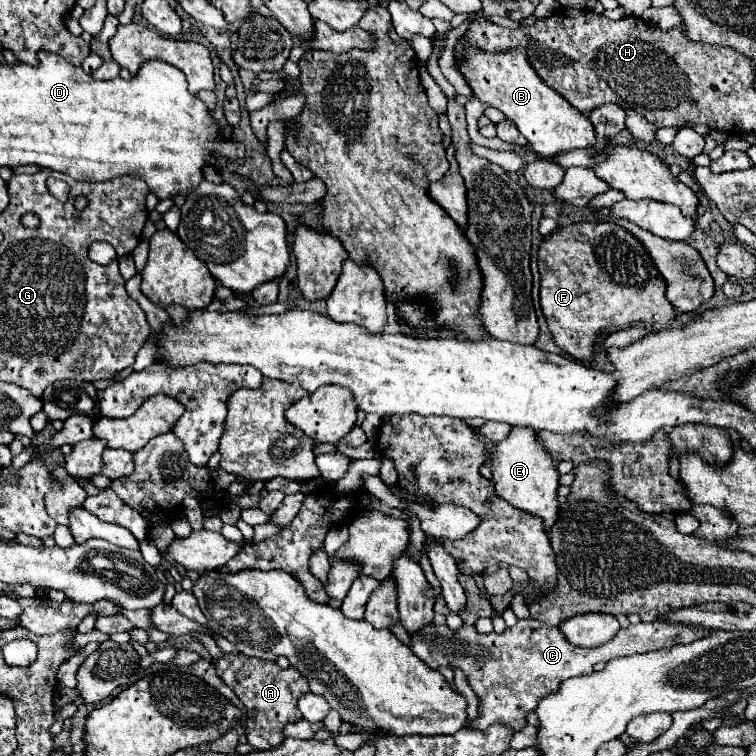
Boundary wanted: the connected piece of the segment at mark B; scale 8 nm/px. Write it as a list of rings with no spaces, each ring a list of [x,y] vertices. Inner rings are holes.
[[[456,45],[454,53],[460,51],[466,53],[466,61],[462,63],[460,73],[466,77],[468,85],[472,87],[472,93],[480,97],[484,103],[500,109],[528,139],[532,151],[538,157],[552,159],[554,155],[560,155],[564,151],[586,149],[596,145],[594,129],[588,117],[576,111],[562,95],[558,95],[554,89],[544,85],[544,81],[538,79],[534,69],[528,65],[524,49],[510,49],[492,55],[480,49]]]

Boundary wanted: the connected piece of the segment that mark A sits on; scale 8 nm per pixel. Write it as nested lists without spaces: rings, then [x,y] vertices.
[[[224,653],[214,661],[218,677],[238,695],[246,707],[246,739],[256,749],[272,749],[284,741],[282,729],[290,721],[300,719],[298,697],[306,695],[308,683],[294,669],[280,669],[274,661],[264,661],[258,657],[248,657],[244,653]]]

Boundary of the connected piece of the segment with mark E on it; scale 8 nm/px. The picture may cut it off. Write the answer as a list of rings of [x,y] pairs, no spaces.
[[[512,427],[508,439],[496,443],[490,449],[492,461],[492,481],[496,485],[496,495],[514,505],[520,511],[536,515],[544,521],[544,529],[550,531],[552,525],[558,521],[560,501],[558,501],[558,479],[560,473],[554,461],[544,453],[542,445],[534,437],[534,429],[528,427]]]

